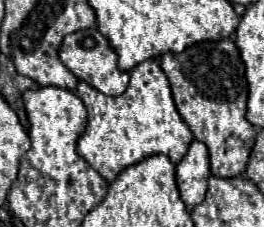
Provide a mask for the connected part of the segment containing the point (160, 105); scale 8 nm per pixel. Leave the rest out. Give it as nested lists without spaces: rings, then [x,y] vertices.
[[[145,60],[137,64],[129,76],[131,80],[127,90],[115,98],[101,94],[85,82],[79,82],[75,90],[87,108],[87,124],[85,132],[77,140],[77,154],[107,182],[113,182],[123,168],[153,154],[165,154],[173,164],[177,164],[193,140],[191,130],[175,110],[171,88],[159,62]]]

